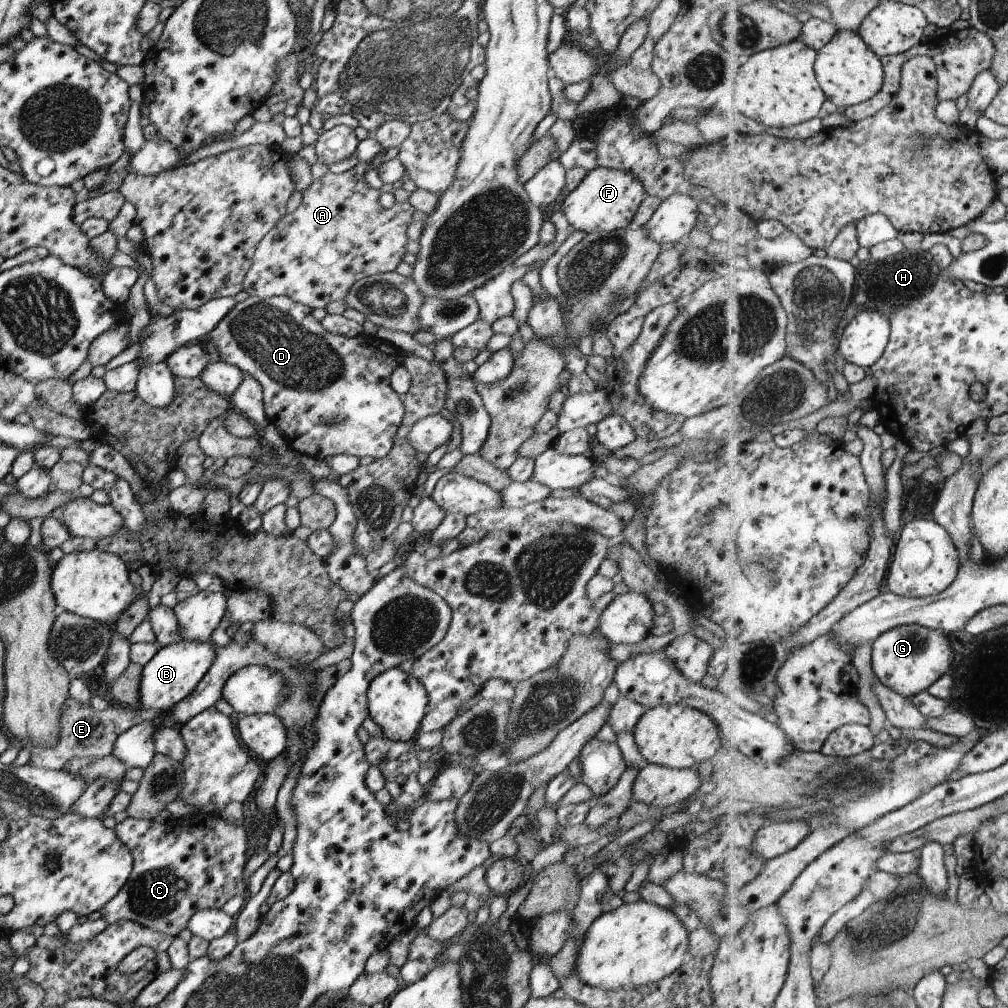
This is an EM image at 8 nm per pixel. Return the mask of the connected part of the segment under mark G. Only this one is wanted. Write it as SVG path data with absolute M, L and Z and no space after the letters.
M915 623L885 631L871 648L871 667L877 680L910 698L929 690L931 684L935 684L943 674L950 674L951 664L955 660L947 635Z

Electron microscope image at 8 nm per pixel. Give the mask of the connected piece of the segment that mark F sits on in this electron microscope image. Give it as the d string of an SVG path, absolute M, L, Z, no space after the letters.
M595 167L586 171L581 182L565 194L559 208L571 230L609 236L614 230L627 228L645 195L644 186L629 171Z

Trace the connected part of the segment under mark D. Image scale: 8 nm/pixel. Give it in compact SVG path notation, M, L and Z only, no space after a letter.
M279 295L270 299L247 297L242 302L236 302L233 305L233 308L209 332L206 339L216 348L221 360L235 365L242 373L249 373L252 377L255 377L262 388L262 405L266 419L285 434L287 447L295 453L317 460L323 460L333 455L351 455L358 459L361 456L372 456L374 459L380 459L391 450L404 415L401 396L393 392L389 382L389 375L393 372L393 369L403 364L404 352L394 344L385 343L376 336L361 334L349 338L348 336L327 333L321 323L311 315L311 311L312 309L307 305L295 302L288 296Z

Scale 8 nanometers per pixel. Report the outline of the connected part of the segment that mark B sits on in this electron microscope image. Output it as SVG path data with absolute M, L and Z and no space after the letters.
M179 641L161 647L145 666L142 666L138 686L138 708L165 711L185 698L207 672L214 659L215 649L209 642Z

